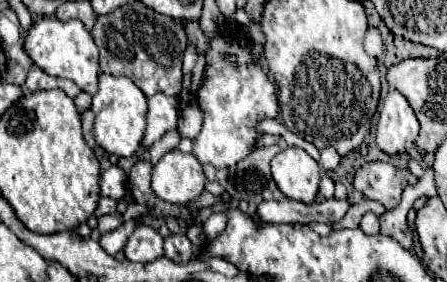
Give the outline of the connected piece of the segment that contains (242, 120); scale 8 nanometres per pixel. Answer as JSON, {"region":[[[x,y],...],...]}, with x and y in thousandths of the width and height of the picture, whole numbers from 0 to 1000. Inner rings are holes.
{"region":[[[416,71],[412,121],[421,135],[421,163],[438,177],[438,191],[456,191],[456,291],[443,319],[443,376],[452,390],[452,461],[430,496],[434,546],[452,582],[474,582],[488,596],[528,589],[559,539],[568,539],[577,504],[577,440],[595,418],[622,418],[622,348],[617,305],[600,284],[591,241],[573,220],[573,199],[559,177],[559,156],[541,128],[488,121],[474,142],[461,135],[443,71]],[[523,199],[528,213],[510,213]]]}

